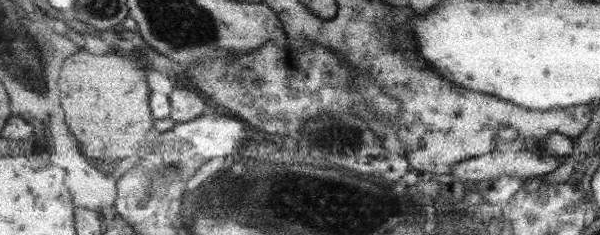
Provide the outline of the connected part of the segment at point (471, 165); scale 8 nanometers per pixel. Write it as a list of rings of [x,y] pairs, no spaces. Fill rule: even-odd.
[[[497,152],[485,156],[472,157],[470,160],[455,164],[452,177],[456,184],[464,181],[483,181],[495,179],[500,175],[514,175],[523,179],[543,175],[553,171],[564,159],[547,155],[545,152]]]

